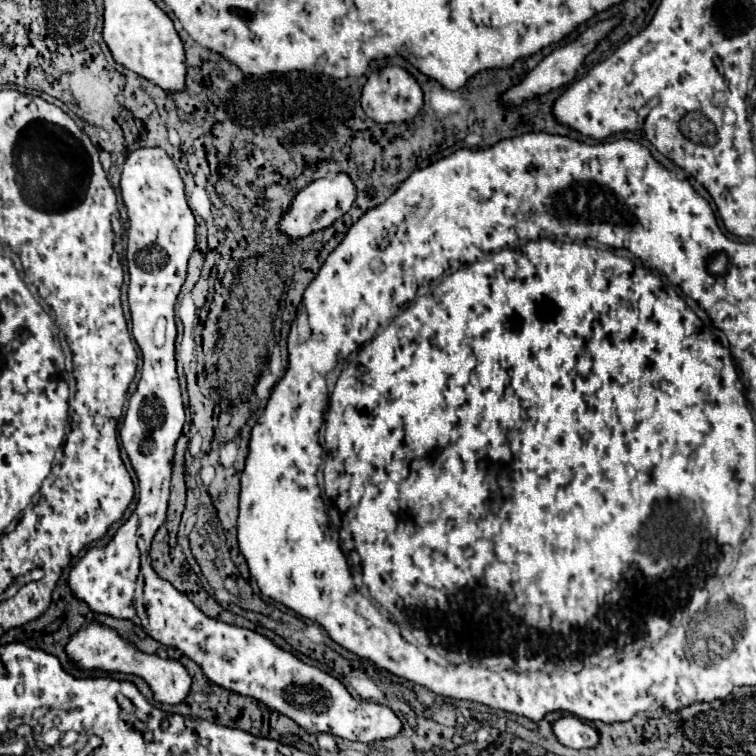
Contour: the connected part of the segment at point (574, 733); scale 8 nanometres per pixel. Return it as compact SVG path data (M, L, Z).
M564 716L552 726L558 742L568 748L594 748L600 742L600 736L594 726L584 724L580 718Z

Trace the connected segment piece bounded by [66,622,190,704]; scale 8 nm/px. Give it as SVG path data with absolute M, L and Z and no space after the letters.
M96 622L88 624L76 636L72 636L68 646L66 646L66 652L68 652L68 658L72 658L82 670L96 670L98 668L98 670L106 670L106 672L126 672L126 674L142 676L150 684L154 698L158 702L164 702L164 704L182 702L190 690L190 676L180 662L170 660L170 658L144 654L144 652L136 650L132 642L120 638L118 632L114 632L106 626L100 626Z

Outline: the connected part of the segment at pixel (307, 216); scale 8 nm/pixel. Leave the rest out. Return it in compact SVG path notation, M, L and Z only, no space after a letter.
M336 174L332 178L320 178L320 180L312 182L312 184L308 184L304 190L300 190L294 196L294 200L288 206L288 210L278 220L278 230L282 234L286 234L290 240L306 238L312 232L324 230L334 220L342 218L350 210L354 200L356 200L356 188L354 188L354 184L352 184L348 174Z

